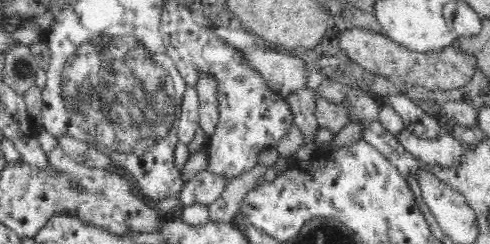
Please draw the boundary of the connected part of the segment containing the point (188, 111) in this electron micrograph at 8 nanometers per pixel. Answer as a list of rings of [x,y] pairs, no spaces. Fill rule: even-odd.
[[[186,86],[182,93],[181,109],[178,109],[178,124],[174,131],[177,132],[178,140],[189,144],[197,129],[199,129],[199,92],[197,88]]]

